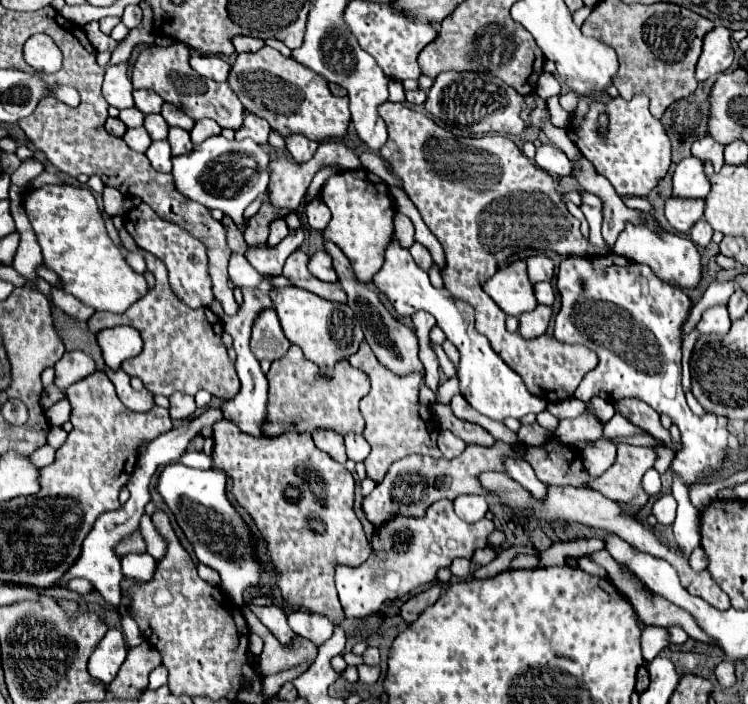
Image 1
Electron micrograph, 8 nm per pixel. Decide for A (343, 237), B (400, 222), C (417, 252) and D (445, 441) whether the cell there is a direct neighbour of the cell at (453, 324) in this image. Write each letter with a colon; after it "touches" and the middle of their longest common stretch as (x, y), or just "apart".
A: touches (383, 260)
B: touches (399, 245)
C: touches (416, 262)
D: apart

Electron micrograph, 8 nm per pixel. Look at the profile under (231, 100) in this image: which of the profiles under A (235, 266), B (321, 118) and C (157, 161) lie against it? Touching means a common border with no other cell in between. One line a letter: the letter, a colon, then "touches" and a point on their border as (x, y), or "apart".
A: apart
B: touches (237, 94)
C: apart

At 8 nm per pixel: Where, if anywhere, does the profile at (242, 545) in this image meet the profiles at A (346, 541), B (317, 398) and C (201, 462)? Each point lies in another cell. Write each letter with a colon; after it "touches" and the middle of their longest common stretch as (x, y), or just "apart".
A: touches (221, 470)
B: apart
C: touches (194, 468)

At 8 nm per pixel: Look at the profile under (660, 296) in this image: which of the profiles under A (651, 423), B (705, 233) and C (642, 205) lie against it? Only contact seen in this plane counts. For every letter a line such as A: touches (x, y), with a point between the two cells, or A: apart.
A: touches (642, 401)
B: apart
C: apart

